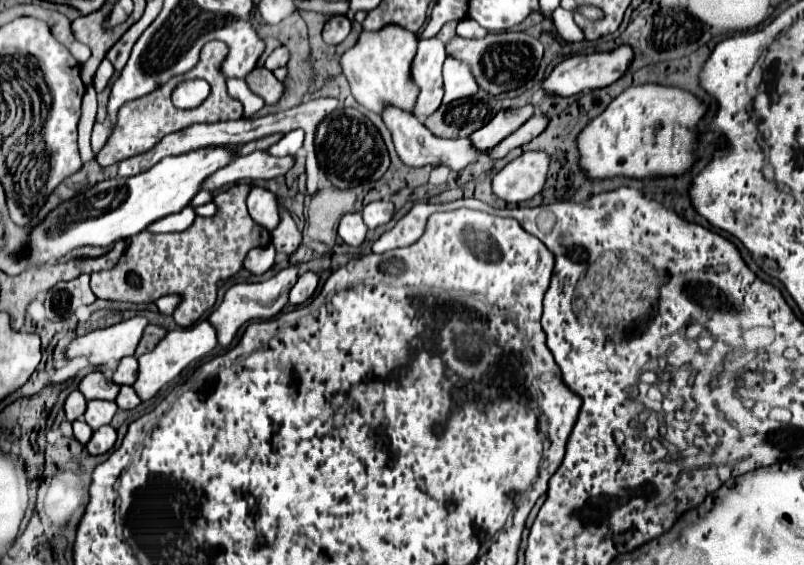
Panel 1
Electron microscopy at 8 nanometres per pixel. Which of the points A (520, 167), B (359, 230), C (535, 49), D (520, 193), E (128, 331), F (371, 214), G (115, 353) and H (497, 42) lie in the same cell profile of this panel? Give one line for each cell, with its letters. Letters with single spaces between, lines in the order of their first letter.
A D
B
C H
E G
F

